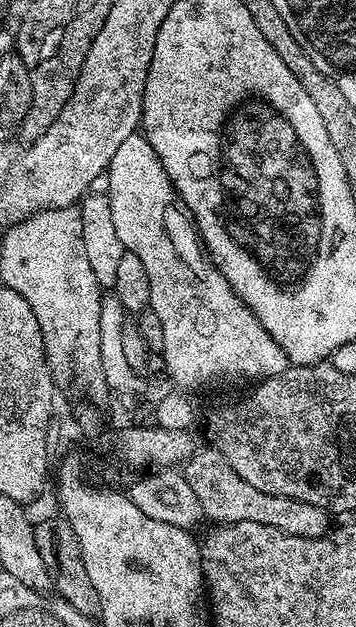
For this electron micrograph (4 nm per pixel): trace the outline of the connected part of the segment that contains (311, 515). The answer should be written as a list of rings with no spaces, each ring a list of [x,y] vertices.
[[[217,450],[211,452],[196,451],[185,464],[185,475],[189,486],[193,486],[193,494],[197,494],[197,502],[201,502],[203,515],[208,521],[220,524],[236,524],[237,522],[261,522],[265,526],[273,526],[282,532],[288,532],[301,538],[316,540],[329,531],[329,513],[326,508],[313,506],[309,502],[301,502],[297,498],[285,498],[265,494],[257,490],[257,486],[249,486],[233,466]]]

